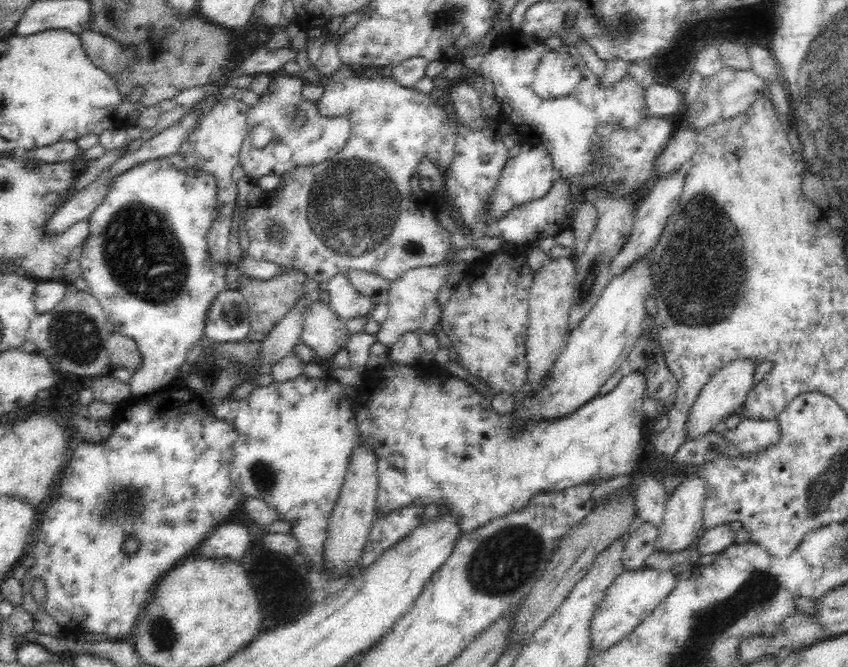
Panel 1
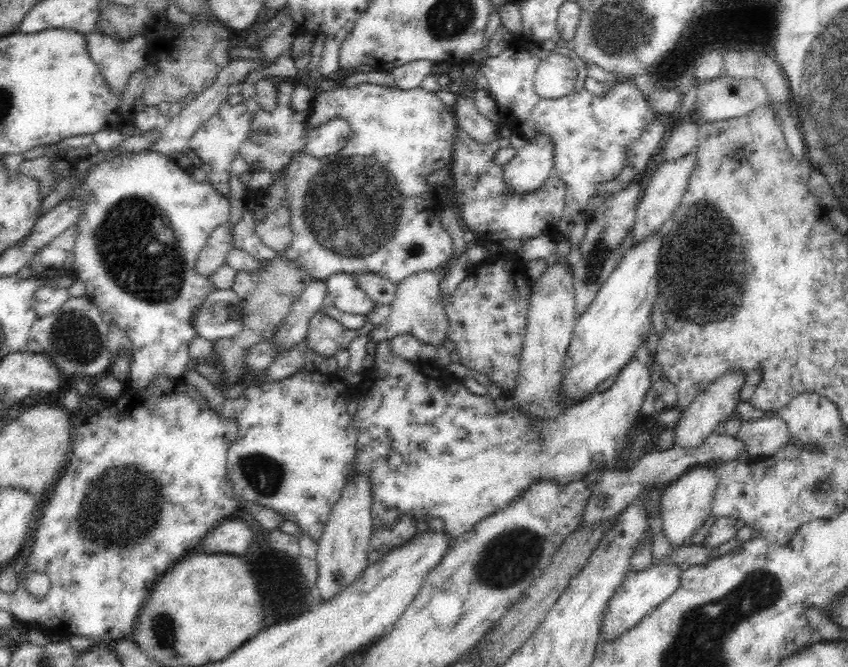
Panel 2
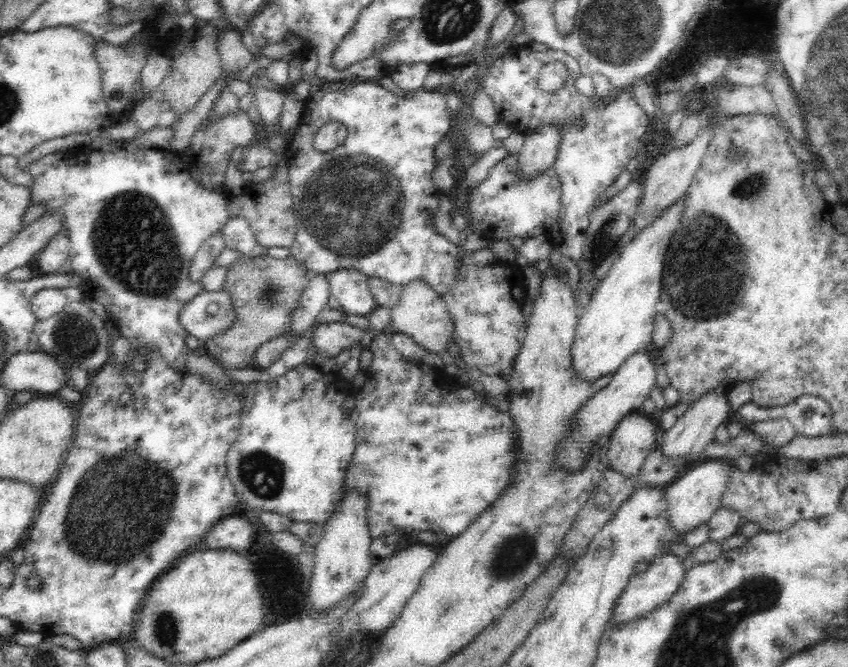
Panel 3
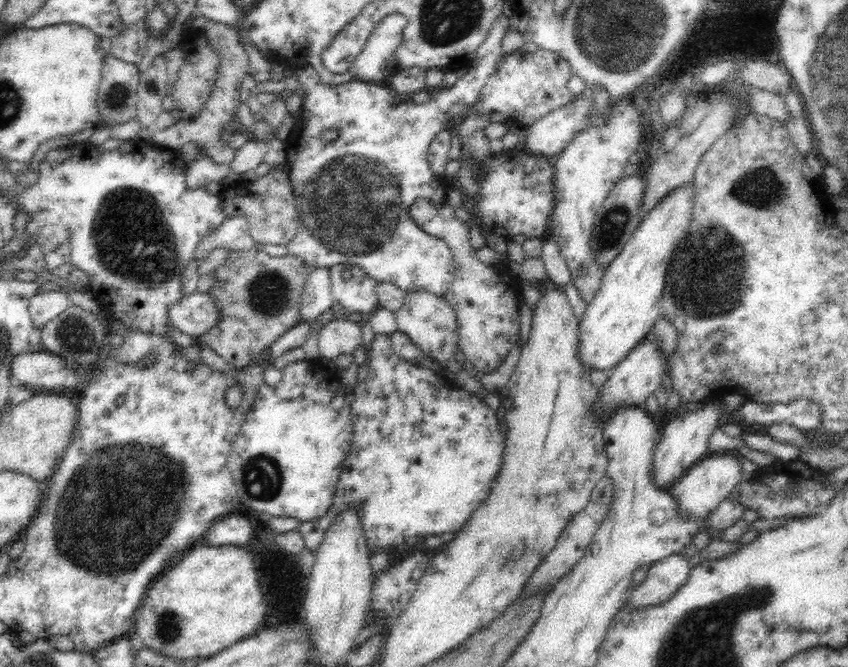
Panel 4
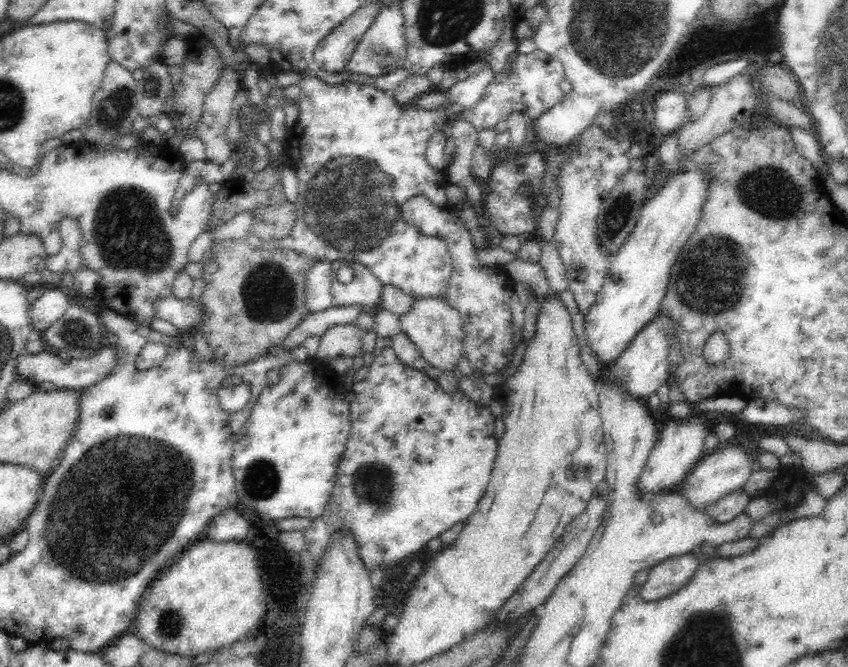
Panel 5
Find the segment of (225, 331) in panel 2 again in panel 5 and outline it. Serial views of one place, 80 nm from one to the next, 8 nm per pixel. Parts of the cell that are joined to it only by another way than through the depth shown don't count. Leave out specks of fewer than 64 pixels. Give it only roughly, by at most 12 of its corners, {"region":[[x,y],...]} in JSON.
{"region":[[160,296],[152,302],[154,315],[182,331],[199,328],[198,300]]}

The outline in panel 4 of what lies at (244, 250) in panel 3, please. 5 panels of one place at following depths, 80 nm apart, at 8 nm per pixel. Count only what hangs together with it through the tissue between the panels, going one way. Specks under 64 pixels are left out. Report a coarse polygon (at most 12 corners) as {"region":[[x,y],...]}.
{"region":[[225,218],[202,238],[191,260],[200,262],[216,248],[255,250],[248,220]]}

